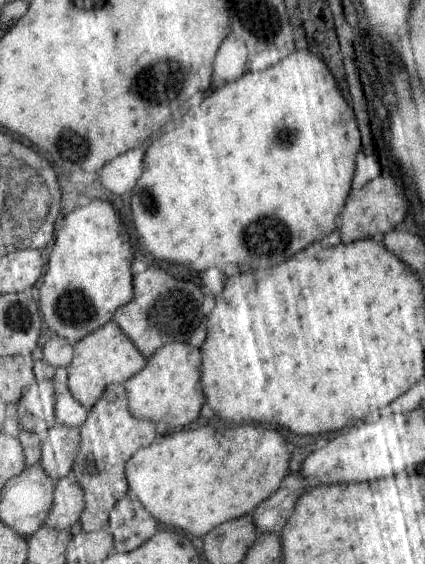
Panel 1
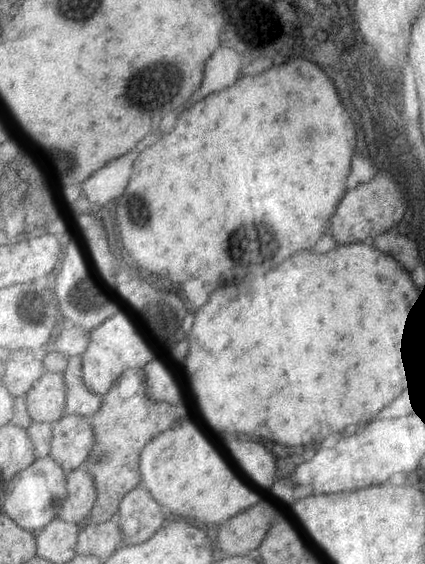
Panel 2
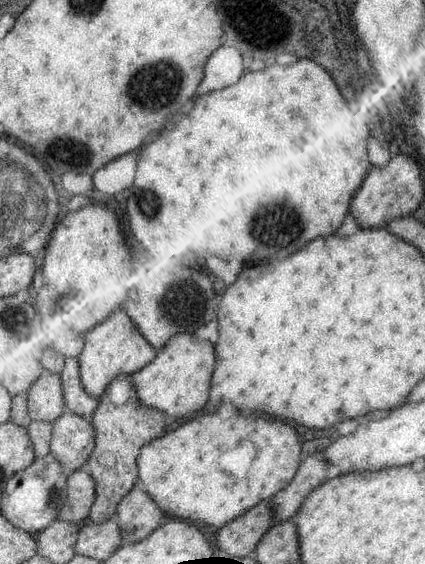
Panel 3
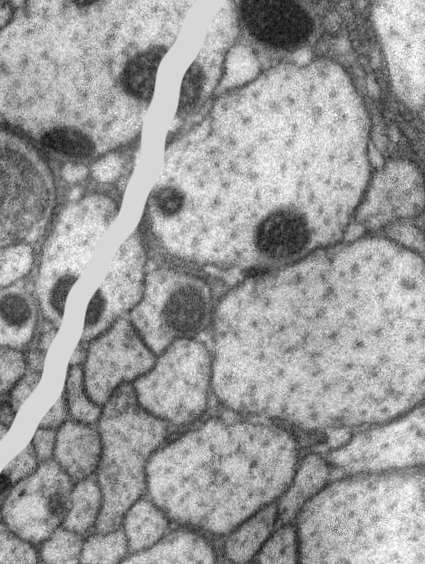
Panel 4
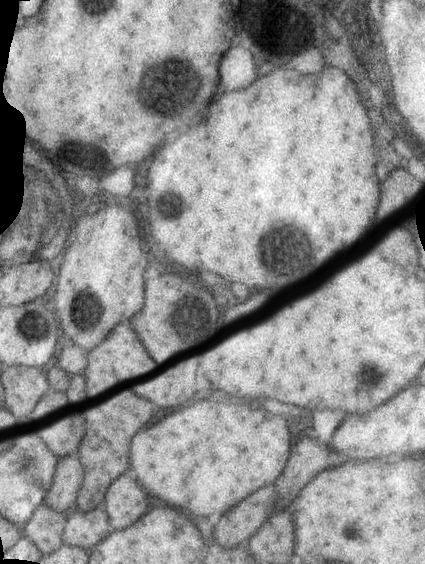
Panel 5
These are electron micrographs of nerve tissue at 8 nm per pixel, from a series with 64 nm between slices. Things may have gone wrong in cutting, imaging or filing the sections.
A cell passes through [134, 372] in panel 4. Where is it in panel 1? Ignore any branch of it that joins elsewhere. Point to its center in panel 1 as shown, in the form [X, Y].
[107, 357]

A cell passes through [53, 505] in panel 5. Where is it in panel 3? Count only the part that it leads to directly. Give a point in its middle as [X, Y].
[80, 489]

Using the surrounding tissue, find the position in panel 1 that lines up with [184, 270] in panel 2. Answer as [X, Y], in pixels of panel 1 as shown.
[201, 257]

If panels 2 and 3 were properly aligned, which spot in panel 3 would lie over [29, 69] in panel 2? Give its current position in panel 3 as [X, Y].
[43, 58]

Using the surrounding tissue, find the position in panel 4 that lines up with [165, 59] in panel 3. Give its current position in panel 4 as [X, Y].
[160, 48]

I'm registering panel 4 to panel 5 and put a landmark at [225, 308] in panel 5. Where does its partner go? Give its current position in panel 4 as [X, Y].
[220, 292]

